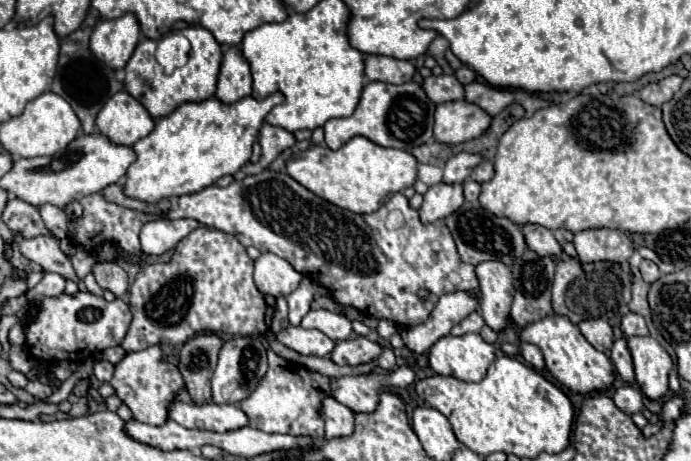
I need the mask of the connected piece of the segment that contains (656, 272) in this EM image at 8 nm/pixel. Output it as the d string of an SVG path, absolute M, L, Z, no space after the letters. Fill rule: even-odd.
M646 259L640 263L640 273L642 273L642 277L644 277L646 283L654 283L660 277L660 269L656 267L656 263L646 261Z

